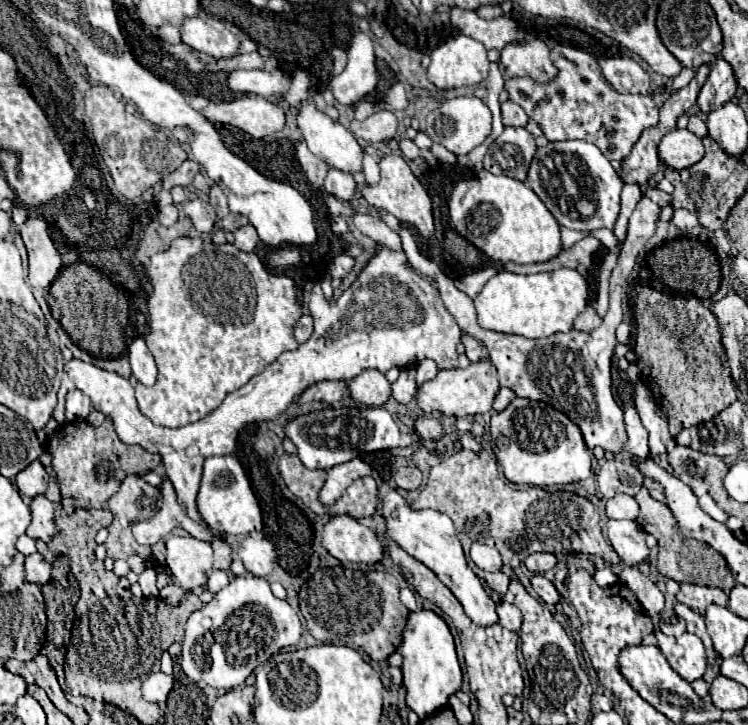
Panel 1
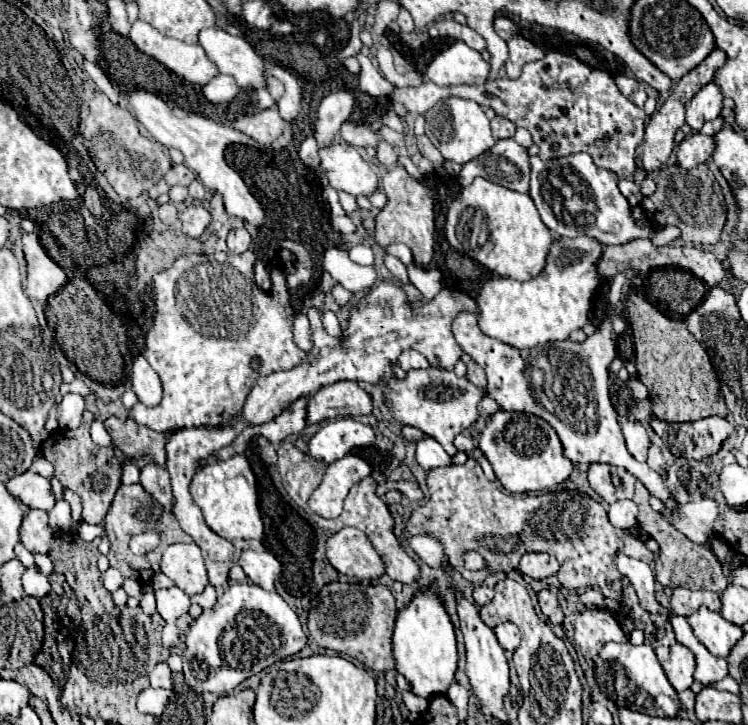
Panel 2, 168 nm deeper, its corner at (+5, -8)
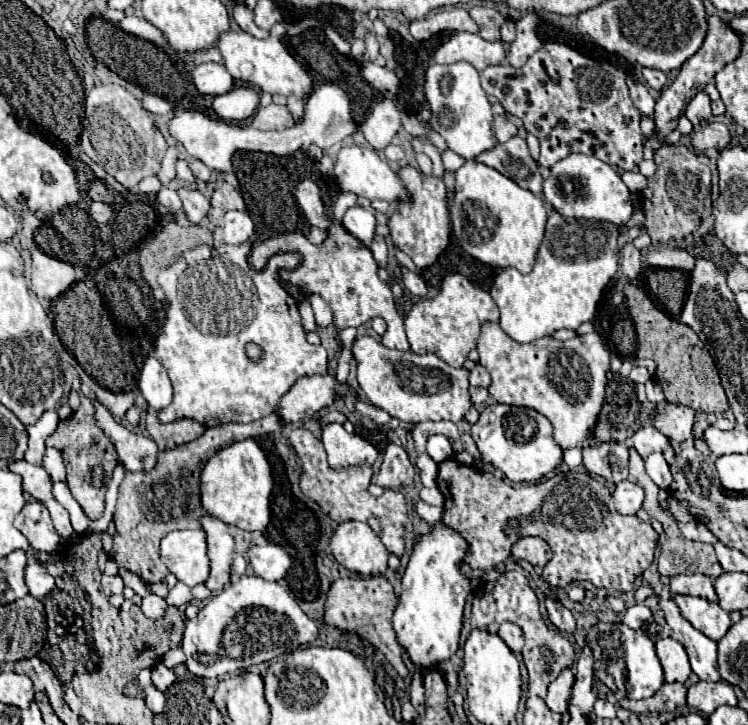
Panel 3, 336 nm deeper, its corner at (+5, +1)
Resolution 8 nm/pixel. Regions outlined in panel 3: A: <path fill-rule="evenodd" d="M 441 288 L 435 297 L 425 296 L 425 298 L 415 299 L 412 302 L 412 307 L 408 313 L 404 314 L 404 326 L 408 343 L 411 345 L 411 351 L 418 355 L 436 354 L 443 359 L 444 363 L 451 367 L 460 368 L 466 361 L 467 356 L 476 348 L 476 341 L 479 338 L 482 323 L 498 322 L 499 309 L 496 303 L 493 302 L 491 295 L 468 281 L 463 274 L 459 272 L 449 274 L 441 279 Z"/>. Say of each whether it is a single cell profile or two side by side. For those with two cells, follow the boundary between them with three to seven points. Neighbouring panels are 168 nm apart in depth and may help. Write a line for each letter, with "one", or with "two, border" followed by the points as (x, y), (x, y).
A: one

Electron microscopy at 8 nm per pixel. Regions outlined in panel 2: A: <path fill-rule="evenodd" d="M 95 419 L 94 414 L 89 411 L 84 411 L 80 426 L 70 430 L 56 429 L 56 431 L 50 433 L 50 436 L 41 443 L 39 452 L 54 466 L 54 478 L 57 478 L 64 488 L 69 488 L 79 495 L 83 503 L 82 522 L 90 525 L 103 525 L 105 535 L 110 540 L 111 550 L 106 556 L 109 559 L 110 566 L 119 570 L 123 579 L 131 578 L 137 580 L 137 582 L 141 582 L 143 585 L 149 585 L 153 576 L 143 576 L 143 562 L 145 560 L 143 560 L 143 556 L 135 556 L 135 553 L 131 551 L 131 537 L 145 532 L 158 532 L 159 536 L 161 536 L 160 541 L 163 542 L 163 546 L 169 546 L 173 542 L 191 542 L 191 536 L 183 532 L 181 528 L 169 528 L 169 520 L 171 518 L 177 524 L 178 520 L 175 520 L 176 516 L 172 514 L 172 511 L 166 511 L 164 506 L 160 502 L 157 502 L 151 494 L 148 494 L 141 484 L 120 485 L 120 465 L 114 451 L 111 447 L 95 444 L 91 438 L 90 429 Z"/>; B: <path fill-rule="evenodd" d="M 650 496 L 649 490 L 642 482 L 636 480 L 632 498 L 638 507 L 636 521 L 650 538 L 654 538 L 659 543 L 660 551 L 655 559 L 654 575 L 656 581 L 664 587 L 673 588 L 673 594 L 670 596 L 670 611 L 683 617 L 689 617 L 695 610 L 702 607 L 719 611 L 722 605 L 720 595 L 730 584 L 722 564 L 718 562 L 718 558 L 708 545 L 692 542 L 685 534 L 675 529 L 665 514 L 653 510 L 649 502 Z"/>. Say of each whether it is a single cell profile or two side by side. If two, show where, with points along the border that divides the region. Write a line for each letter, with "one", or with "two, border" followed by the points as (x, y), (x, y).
A: two, border (120, 485), (114, 493), (111, 504), (104, 515), (103, 524)
B: two, border (673, 589), (681, 586), (708, 589), (720, 594)

